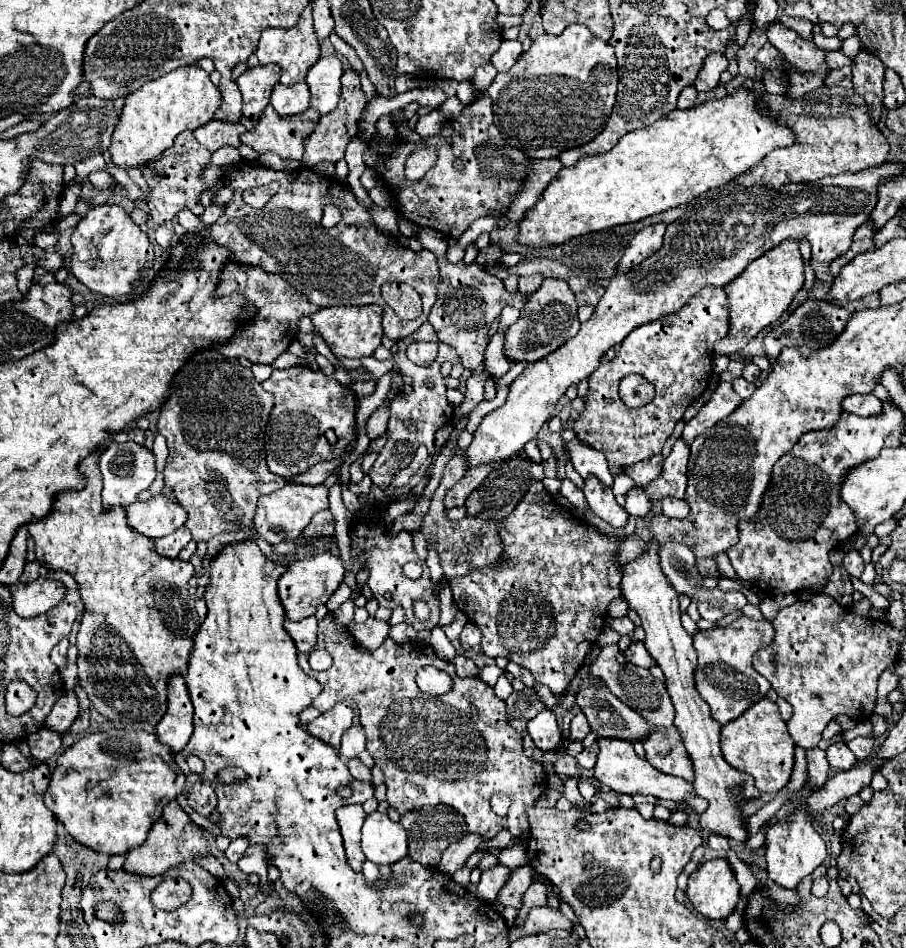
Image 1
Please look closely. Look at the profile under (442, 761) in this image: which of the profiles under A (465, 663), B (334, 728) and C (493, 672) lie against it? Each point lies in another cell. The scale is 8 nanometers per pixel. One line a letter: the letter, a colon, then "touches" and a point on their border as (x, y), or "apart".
A: touches (458, 675)
B: touches (335, 704)
C: touches (484, 681)

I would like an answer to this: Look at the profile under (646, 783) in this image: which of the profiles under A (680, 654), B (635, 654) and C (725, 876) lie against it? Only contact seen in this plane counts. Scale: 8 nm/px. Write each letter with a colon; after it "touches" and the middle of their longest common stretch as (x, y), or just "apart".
A: touches (701, 797)
B: apart
C: apart

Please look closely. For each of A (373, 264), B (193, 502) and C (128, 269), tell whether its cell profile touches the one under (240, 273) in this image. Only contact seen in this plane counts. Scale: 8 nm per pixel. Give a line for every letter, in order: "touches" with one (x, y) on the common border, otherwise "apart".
A: touches (284, 280)
B: touches (223, 354)
C: apart

